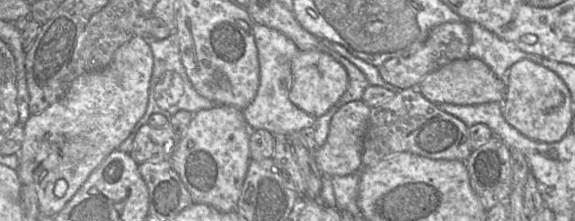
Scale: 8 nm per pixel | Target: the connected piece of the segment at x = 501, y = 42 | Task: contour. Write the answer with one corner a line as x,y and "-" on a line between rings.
476,21
464,22
471,32
469,56
481,59
503,81
509,68
519,60
529,59
542,66
553,63
552,59
523,51

